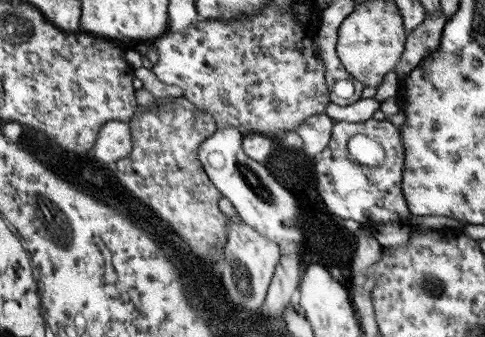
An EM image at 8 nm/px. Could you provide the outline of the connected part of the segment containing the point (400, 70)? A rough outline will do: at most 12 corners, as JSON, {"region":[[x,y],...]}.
{"region":[[427,12],[406,35],[393,68],[400,80],[439,47],[448,19]]}

